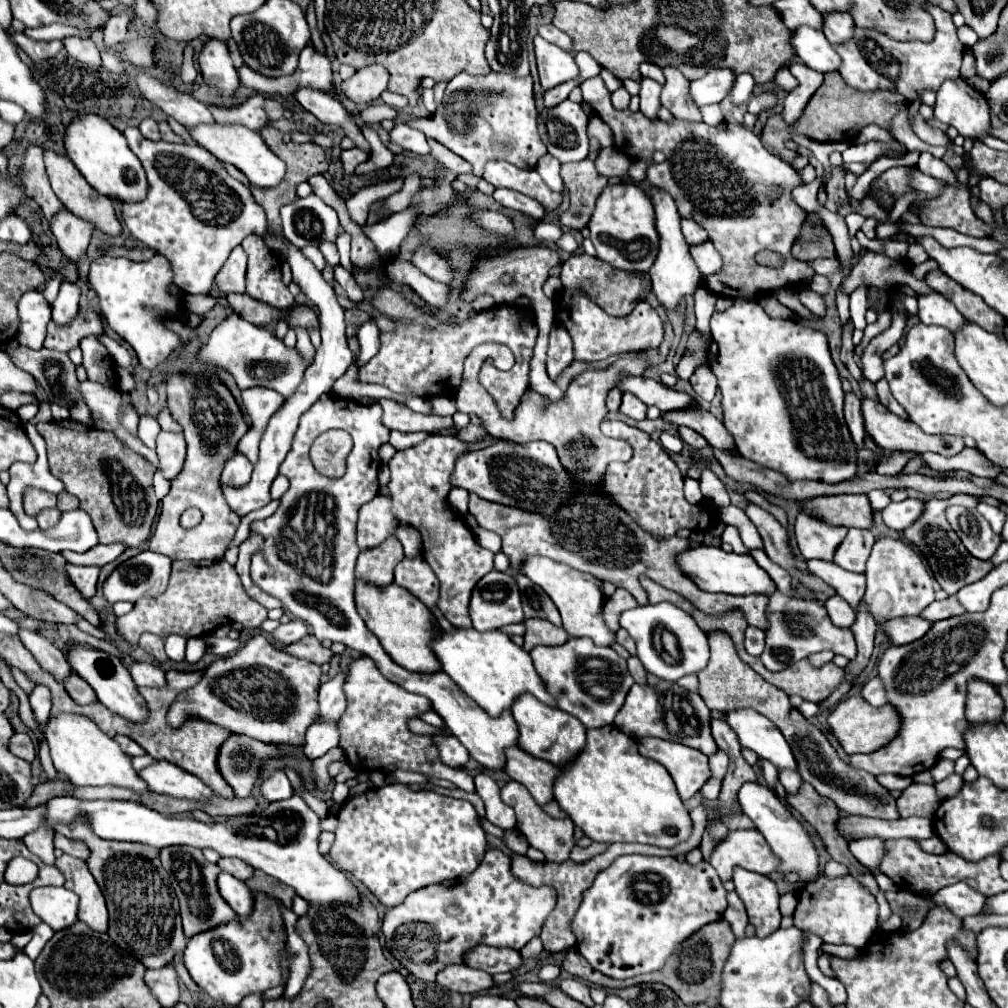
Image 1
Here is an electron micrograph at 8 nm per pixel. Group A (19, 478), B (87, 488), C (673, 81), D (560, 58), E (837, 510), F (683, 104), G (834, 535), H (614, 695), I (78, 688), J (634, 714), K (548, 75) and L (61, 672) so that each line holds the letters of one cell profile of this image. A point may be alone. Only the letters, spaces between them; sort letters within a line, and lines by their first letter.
A
B
C F
D K
E
G
H
I
J
L

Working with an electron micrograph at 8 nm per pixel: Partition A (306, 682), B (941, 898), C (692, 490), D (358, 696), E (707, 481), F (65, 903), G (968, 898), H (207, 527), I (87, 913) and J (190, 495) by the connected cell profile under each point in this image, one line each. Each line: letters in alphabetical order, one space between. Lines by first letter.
A
B G
C
D
E
F
H J
I

